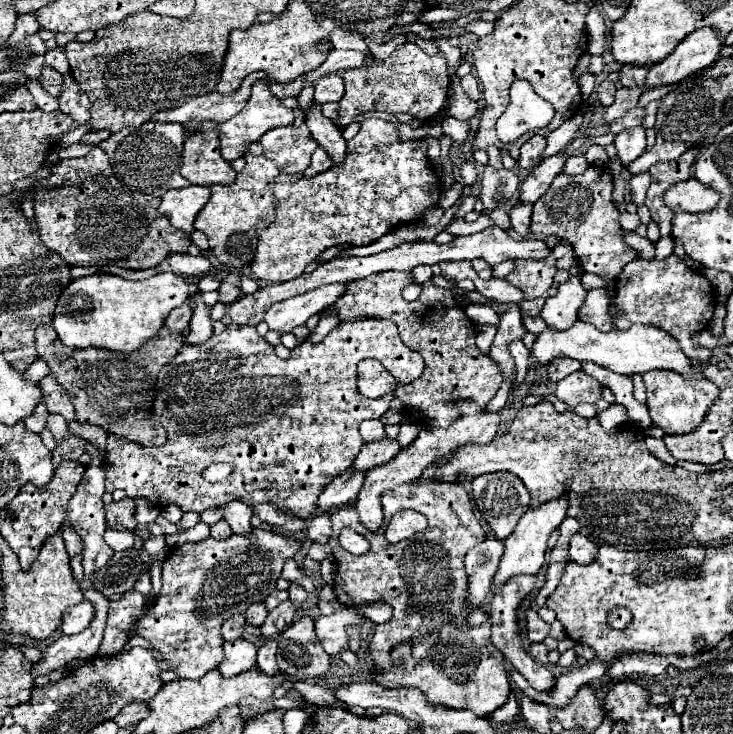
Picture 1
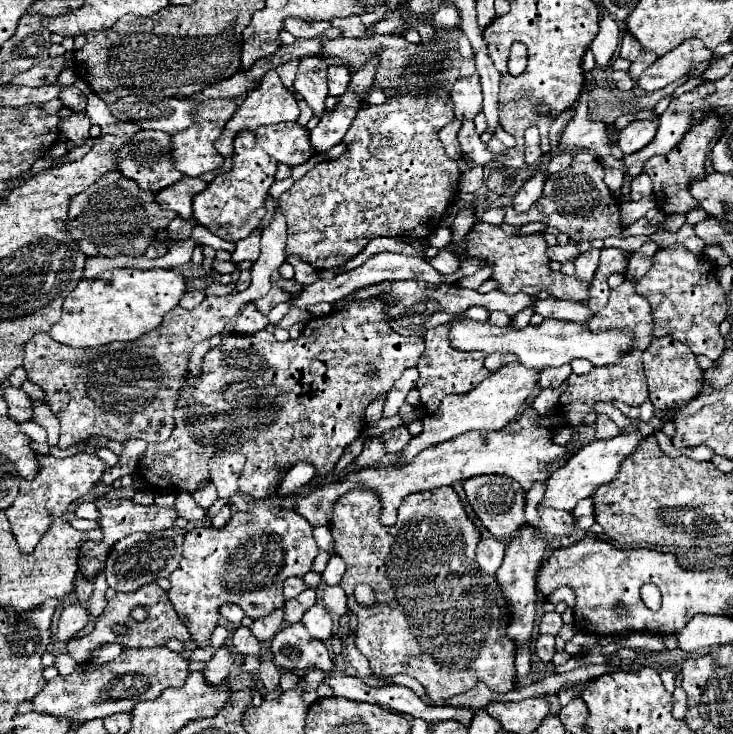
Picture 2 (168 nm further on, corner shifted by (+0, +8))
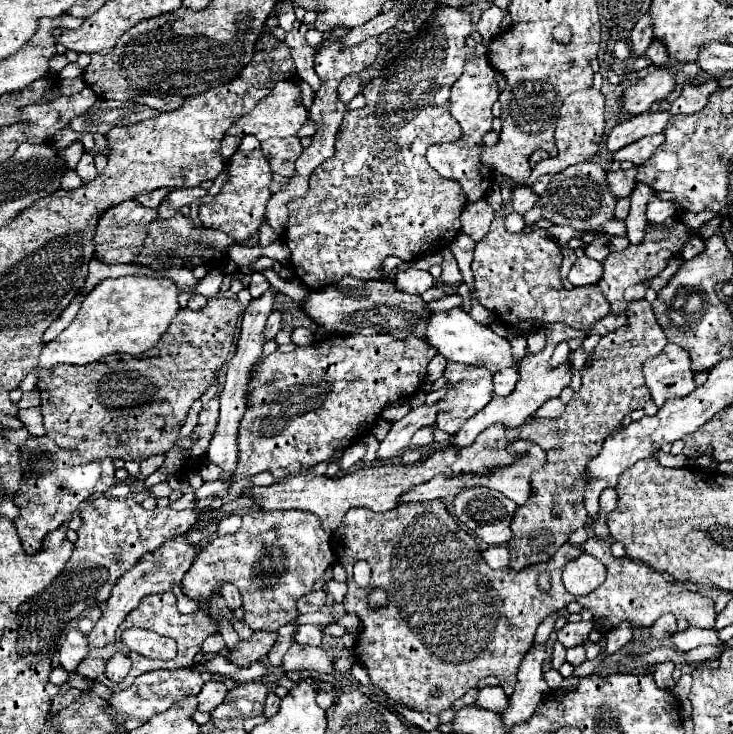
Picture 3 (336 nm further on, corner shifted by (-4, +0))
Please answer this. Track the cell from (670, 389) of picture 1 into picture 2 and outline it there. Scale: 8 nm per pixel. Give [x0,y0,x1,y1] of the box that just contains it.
[642,337,704,411]

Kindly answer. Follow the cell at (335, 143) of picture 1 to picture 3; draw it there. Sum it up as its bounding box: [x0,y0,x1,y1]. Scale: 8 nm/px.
[286,21,320,89]

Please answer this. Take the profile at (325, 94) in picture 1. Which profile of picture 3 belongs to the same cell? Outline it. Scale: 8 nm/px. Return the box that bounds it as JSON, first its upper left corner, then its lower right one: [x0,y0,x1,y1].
[338,75,362,105]

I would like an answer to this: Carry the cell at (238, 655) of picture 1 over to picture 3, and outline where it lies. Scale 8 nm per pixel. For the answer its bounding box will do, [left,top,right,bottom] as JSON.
[196,681,226,713]

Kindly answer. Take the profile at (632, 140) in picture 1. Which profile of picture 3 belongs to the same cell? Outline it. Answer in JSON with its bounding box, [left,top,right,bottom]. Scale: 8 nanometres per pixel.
[612,135,664,165]

